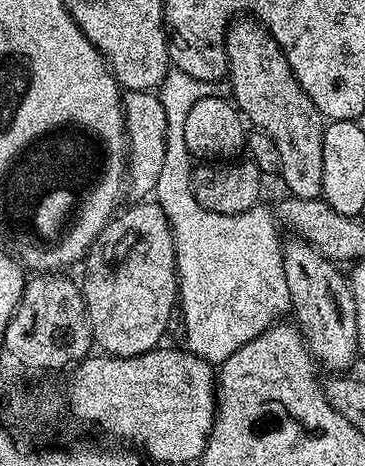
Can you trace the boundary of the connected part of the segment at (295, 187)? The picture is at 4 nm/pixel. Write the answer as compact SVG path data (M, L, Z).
M236 18L224 33L224 58L228 62L226 84L232 87L230 96L236 108L253 129L265 132L278 146L279 179L284 179L291 195L317 199L322 193L322 138L326 121L314 102L310 102L306 90L302 90L286 54L259 20Z

